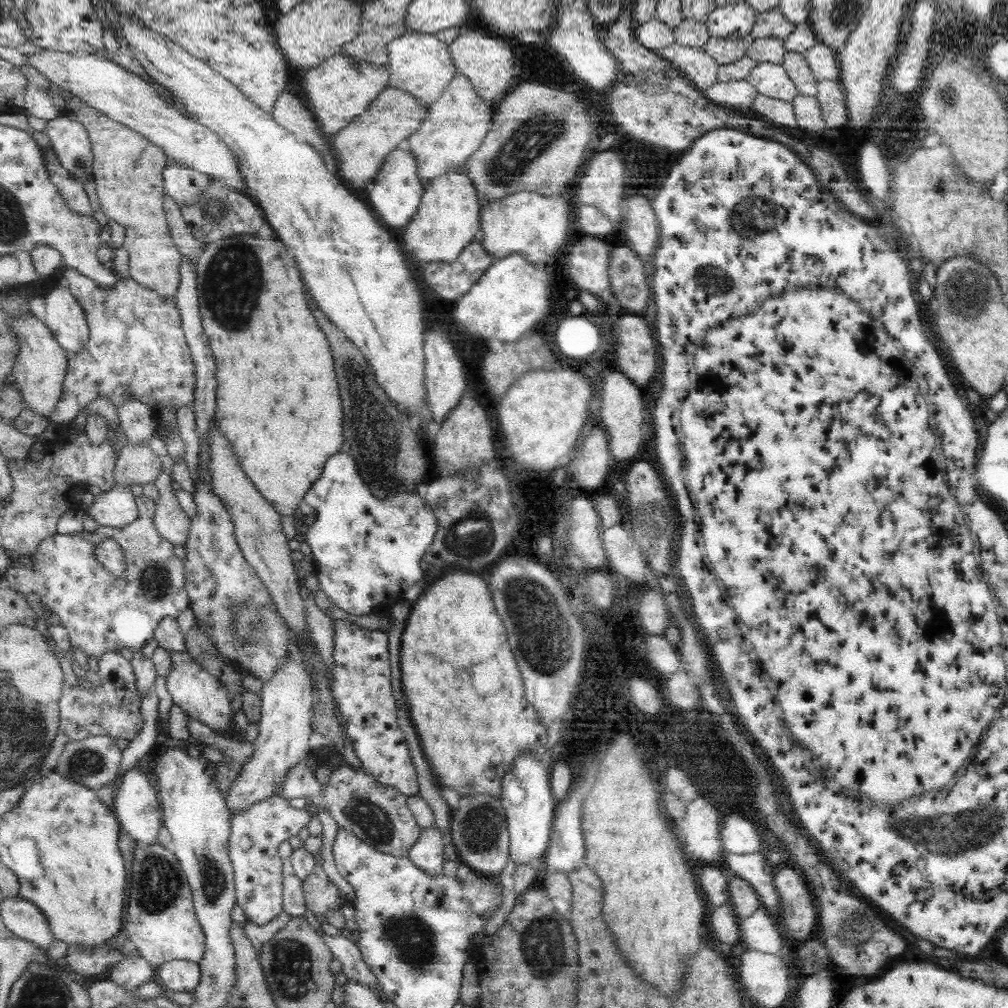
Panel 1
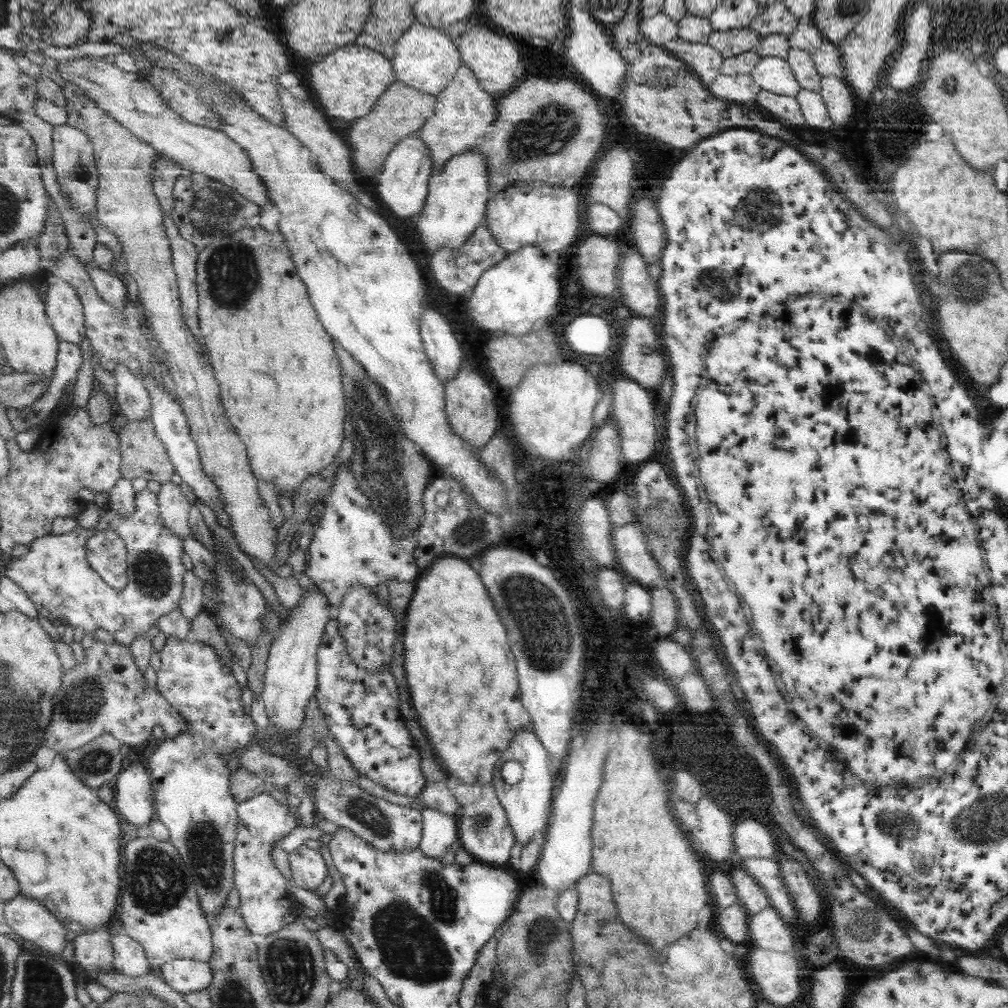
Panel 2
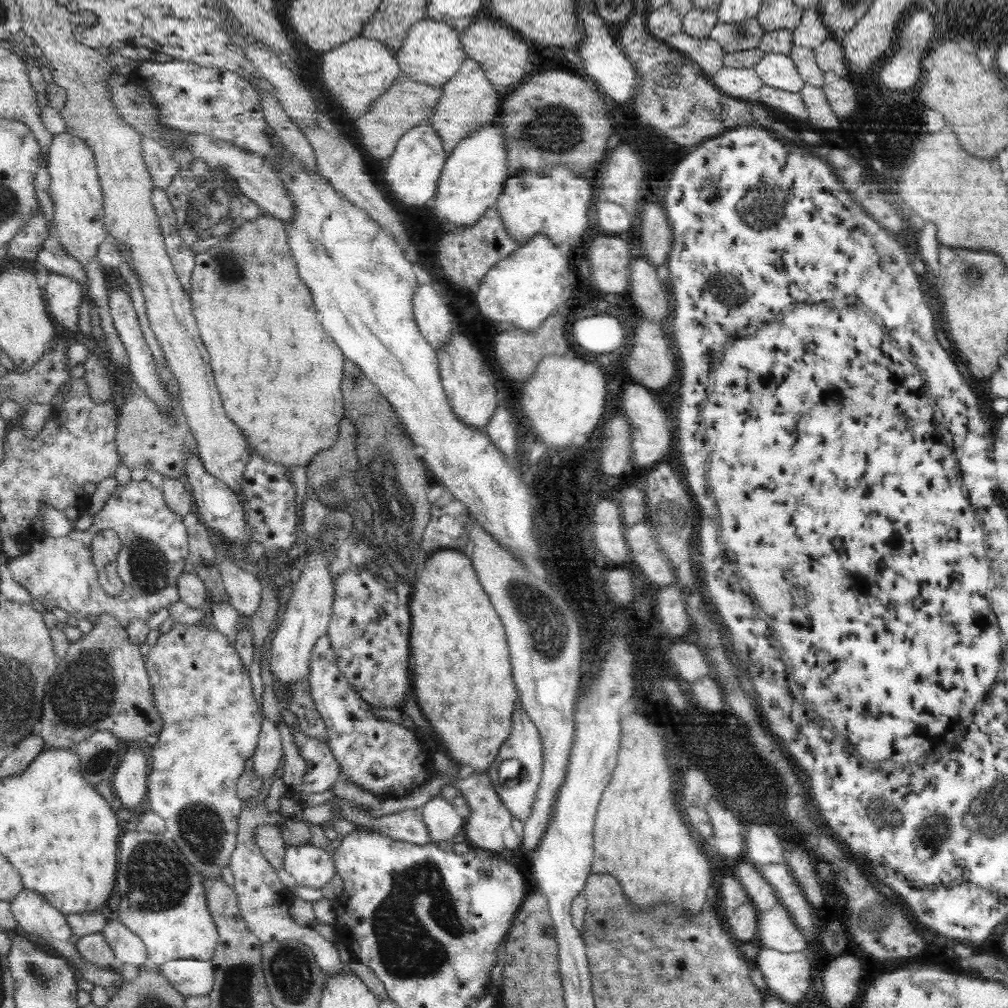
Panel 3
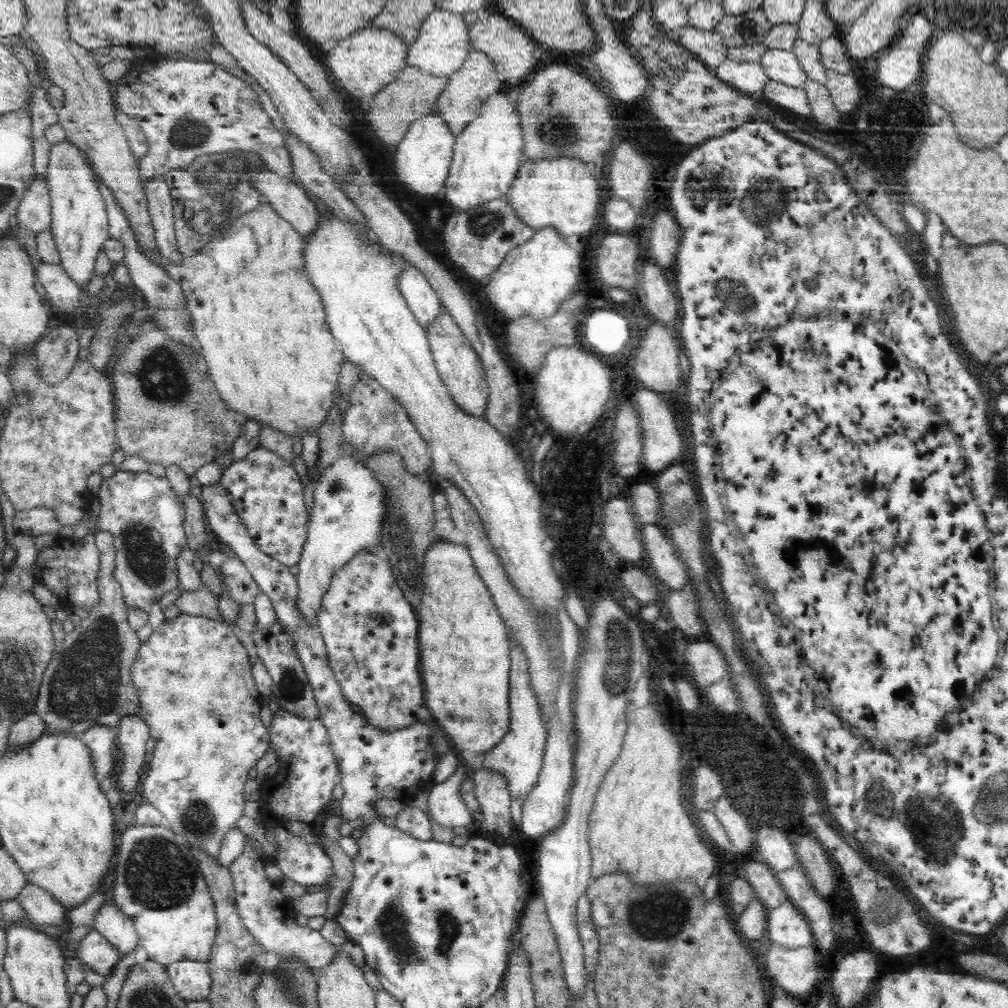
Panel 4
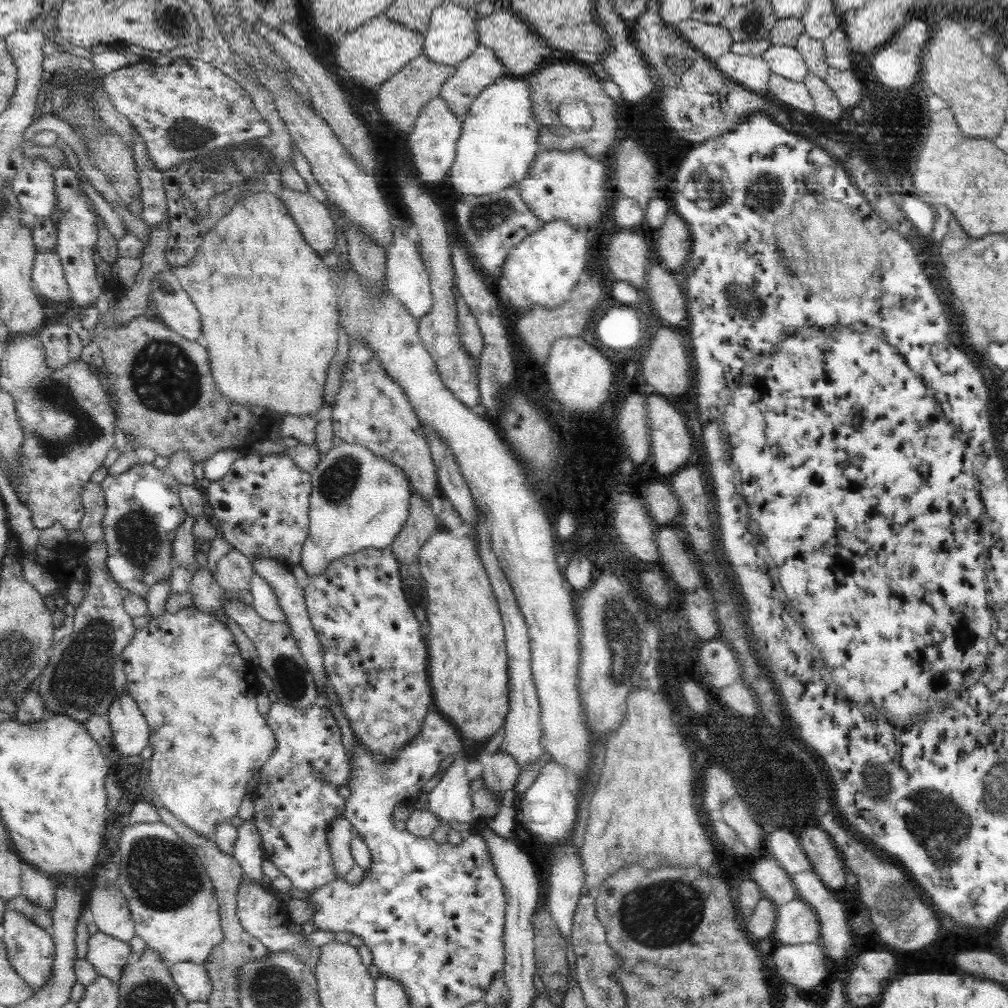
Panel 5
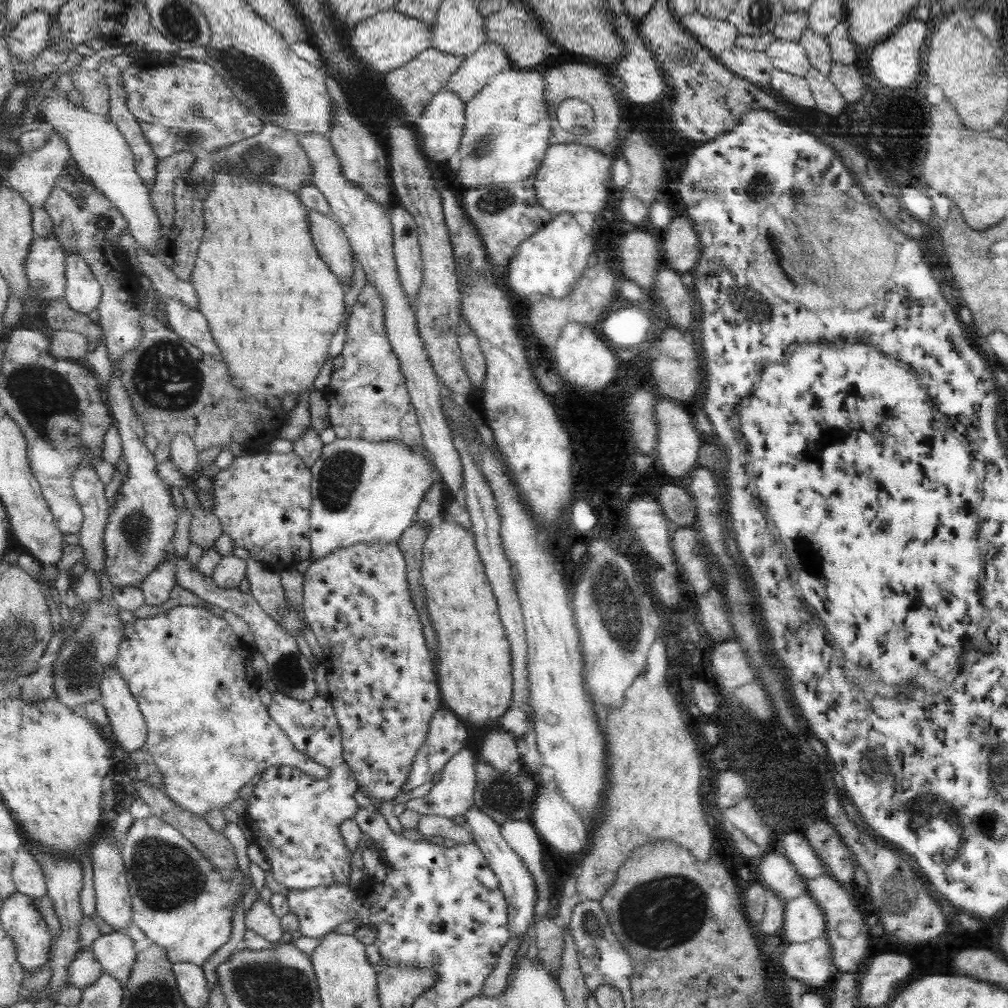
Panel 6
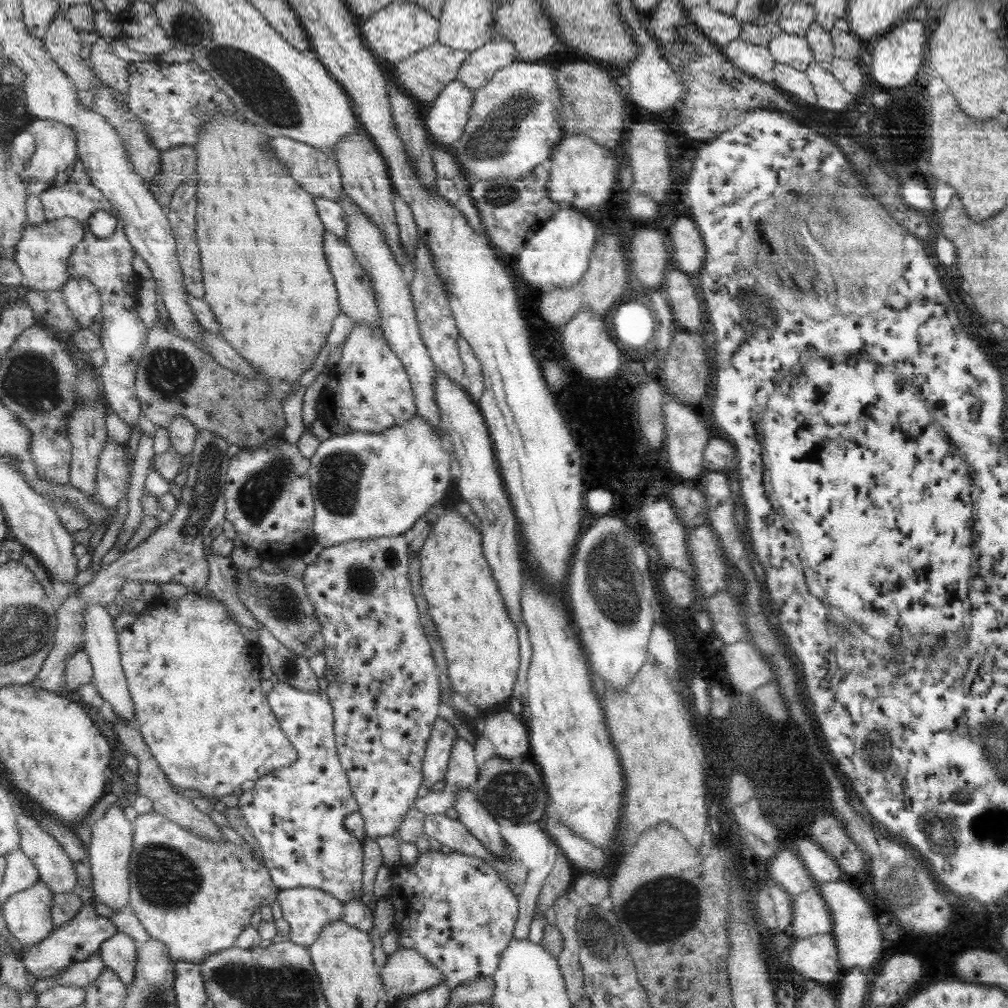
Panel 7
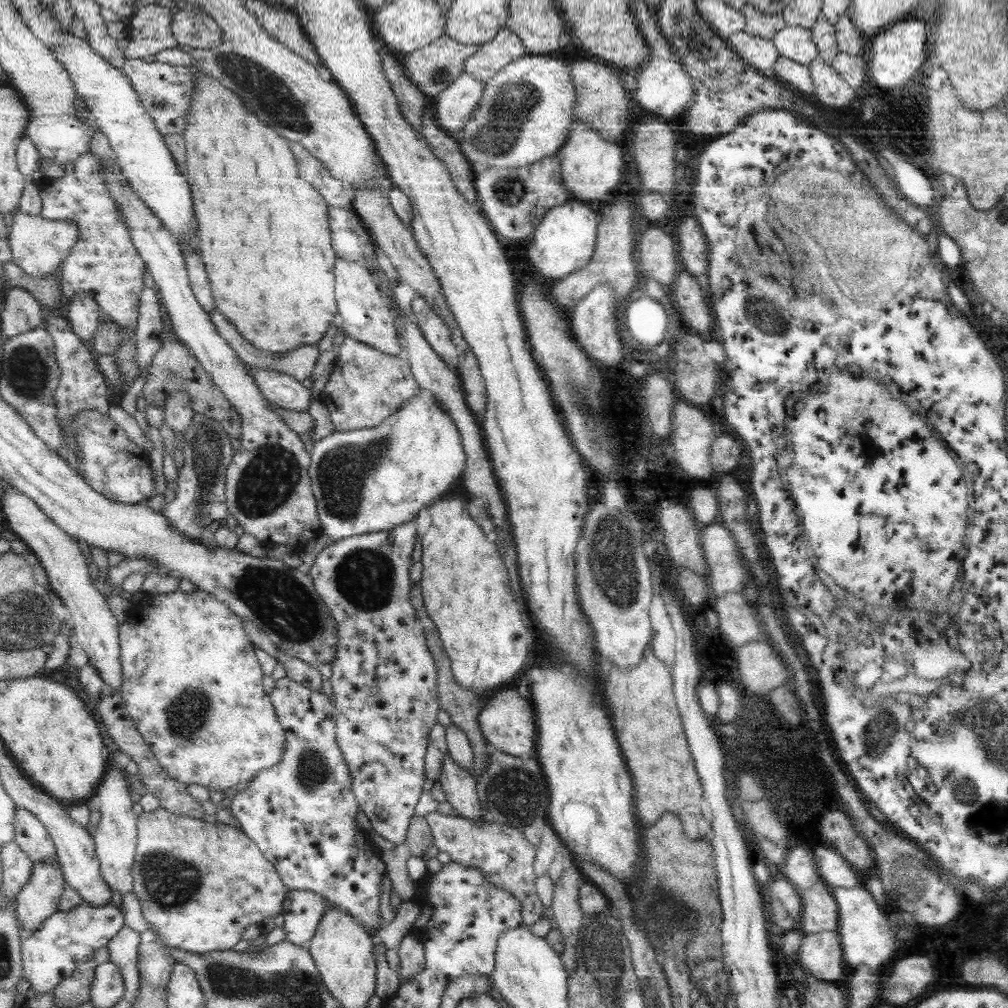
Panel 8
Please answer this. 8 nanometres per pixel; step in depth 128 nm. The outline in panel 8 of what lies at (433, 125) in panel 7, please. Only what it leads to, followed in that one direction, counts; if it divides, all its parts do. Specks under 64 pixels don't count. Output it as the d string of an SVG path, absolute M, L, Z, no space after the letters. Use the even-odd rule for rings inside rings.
M469 72L462 73L434 100L437 119L443 130L460 136L485 96L486 84Z

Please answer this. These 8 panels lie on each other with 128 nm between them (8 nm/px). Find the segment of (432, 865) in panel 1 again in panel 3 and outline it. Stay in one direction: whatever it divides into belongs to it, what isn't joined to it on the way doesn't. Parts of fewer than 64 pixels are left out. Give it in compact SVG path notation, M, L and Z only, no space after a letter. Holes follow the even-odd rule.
M440 793L431 797L421 810L433 844L441 840L450 841L464 830L466 819L459 814L457 807Z

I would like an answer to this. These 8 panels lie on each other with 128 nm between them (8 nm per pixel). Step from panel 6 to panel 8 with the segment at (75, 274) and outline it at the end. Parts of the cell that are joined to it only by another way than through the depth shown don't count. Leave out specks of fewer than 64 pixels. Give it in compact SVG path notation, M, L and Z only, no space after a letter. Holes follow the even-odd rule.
M75 294L70 302L67 302L65 313L75 334L87 344L90 344L91 338L95 338L95 334L104 322L100 317L103 313L102 307L93 294Z

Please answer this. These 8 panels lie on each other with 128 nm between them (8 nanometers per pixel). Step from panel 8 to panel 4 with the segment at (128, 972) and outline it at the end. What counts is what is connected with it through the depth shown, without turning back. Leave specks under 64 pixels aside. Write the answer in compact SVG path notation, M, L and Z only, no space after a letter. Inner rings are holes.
M95 928L76 945L76 953L83 966L106 977L122 958L119 949Z

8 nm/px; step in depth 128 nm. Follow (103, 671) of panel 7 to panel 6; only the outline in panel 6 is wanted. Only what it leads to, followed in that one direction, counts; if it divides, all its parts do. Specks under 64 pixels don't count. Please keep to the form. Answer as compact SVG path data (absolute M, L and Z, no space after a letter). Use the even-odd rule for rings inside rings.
M110 664L107 673L103 673L102 692L100 701L108 712L108 729L112 730L121 748L133 754L147 742L150 731L138 699L116 664Z

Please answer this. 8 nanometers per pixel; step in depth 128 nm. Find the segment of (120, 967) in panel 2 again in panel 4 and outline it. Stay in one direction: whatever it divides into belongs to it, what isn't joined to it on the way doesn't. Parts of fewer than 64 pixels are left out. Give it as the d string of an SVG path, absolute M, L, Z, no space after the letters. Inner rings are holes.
M113 900L99 909L94 928L119 949L121 956L135 952L141 944L135 923Z

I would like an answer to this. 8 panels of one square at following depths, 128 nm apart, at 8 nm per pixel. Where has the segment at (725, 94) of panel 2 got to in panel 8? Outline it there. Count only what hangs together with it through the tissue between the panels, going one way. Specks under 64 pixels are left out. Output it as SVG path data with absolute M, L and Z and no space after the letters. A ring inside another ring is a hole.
M741 30L733 32L726 41L749 67L769 78L775 77L773 66L779 54L770 40L762 40Z

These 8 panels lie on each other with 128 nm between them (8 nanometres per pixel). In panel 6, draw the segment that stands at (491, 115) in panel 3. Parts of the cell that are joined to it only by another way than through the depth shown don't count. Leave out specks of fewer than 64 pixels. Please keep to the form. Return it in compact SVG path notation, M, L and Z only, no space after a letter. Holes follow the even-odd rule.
M489 41L482 49L466 58L466 62L455 72L446 88L454 90L468 103L497 74L514 68L505 48Z

